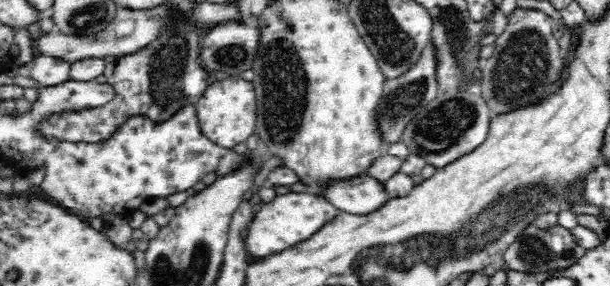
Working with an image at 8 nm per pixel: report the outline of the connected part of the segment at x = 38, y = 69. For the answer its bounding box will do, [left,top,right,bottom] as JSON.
[26,54,71,87]

